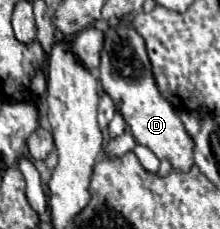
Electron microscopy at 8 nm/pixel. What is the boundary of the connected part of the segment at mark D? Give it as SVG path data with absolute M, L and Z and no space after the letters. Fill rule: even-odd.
M120 20L116 26L108 26L104 30L104 48L98 72L102 90L114 100L116 112L126 120L134 140L150 148L160 160L168 158L172 162L172 168L176 170L184 172L192 168L192 140L186 134L174 106L158 90L144 38L126 20Z

